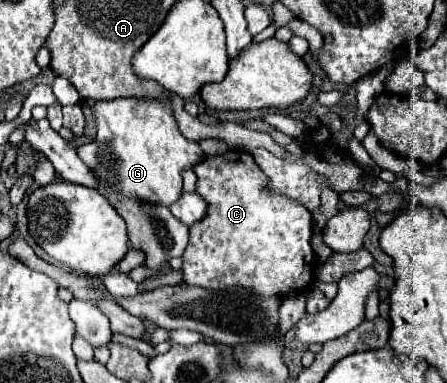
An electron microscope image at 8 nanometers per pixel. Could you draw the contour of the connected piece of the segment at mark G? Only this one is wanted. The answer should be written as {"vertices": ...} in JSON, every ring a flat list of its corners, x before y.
{"vertices":[[112,99,92,105,98,135,92,143,78,147,80,159,108,189,124,191,128,197,170,205,182,193,180,171,202,161,198,143,186,141,174,119,170,99]]}

